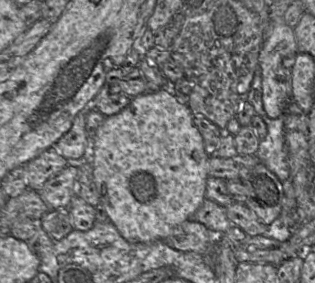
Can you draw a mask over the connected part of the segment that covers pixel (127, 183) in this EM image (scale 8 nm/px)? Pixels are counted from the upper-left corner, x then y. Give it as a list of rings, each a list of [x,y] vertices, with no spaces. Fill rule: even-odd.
[[[162,88],[155,92],[145,92],[131,98],[130,103],[120,112],[105,117],[98,127],[94,137],[93,177],[96,184],[100,203],[104,206],[109,220],[116,226],[121,236],[131,243],[145,243],[155,240],[164,240],[172,235],[174,229],[186,220],[189,220],[196,210],[203,204],[206,192],[209,157],[205,151],[204,140],[194,125],[193,114],[188,104],[179,102],[170,88]]]

